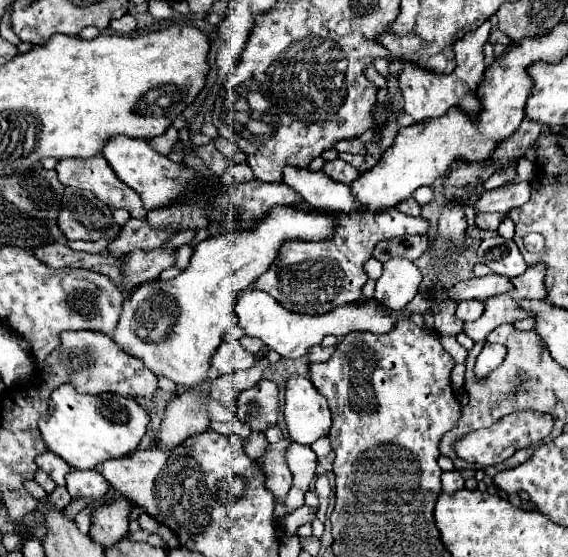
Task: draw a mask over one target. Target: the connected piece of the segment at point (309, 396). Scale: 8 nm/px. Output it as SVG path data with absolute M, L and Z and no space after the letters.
M292 375L286 381L284 417L290 439L296 443L312 445L316 439L328 435L330 409L326 397L308 377Z

